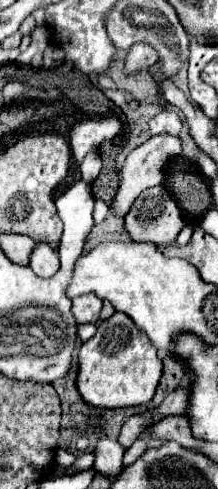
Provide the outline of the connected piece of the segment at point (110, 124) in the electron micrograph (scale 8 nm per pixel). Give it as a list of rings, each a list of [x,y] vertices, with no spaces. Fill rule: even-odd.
[[[111,116],[105,119],[98,119],[98,121],[80,121],[76,123],[76,127],[70,131],[70,147],[72,147],[72,153],[74,153],[74,159],[76,159],[76,173],[74,173],[74,179],[80,181],[80,169],[78,165],[82,163],[84,155],[90,151],[90,149],[98,149],[98,145],[105,140],[112,140],[121,130],[121,123],[116,116]]]

